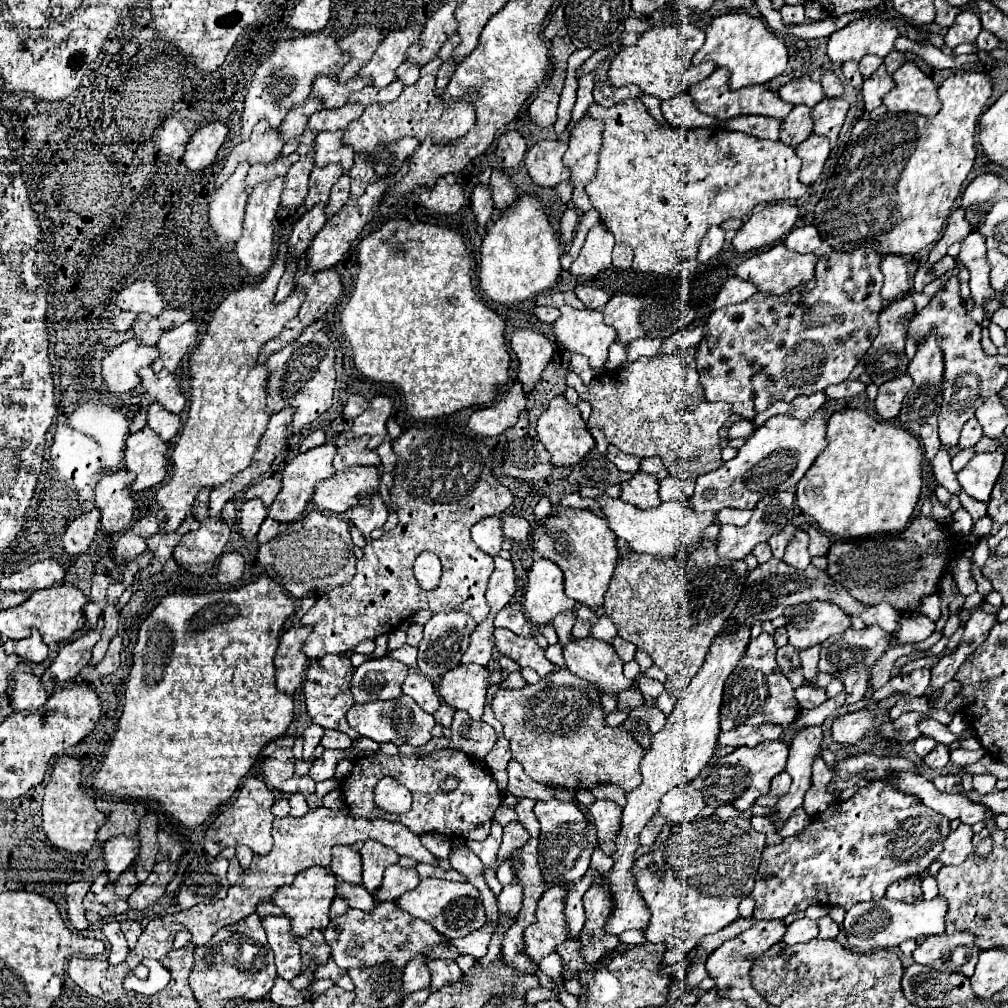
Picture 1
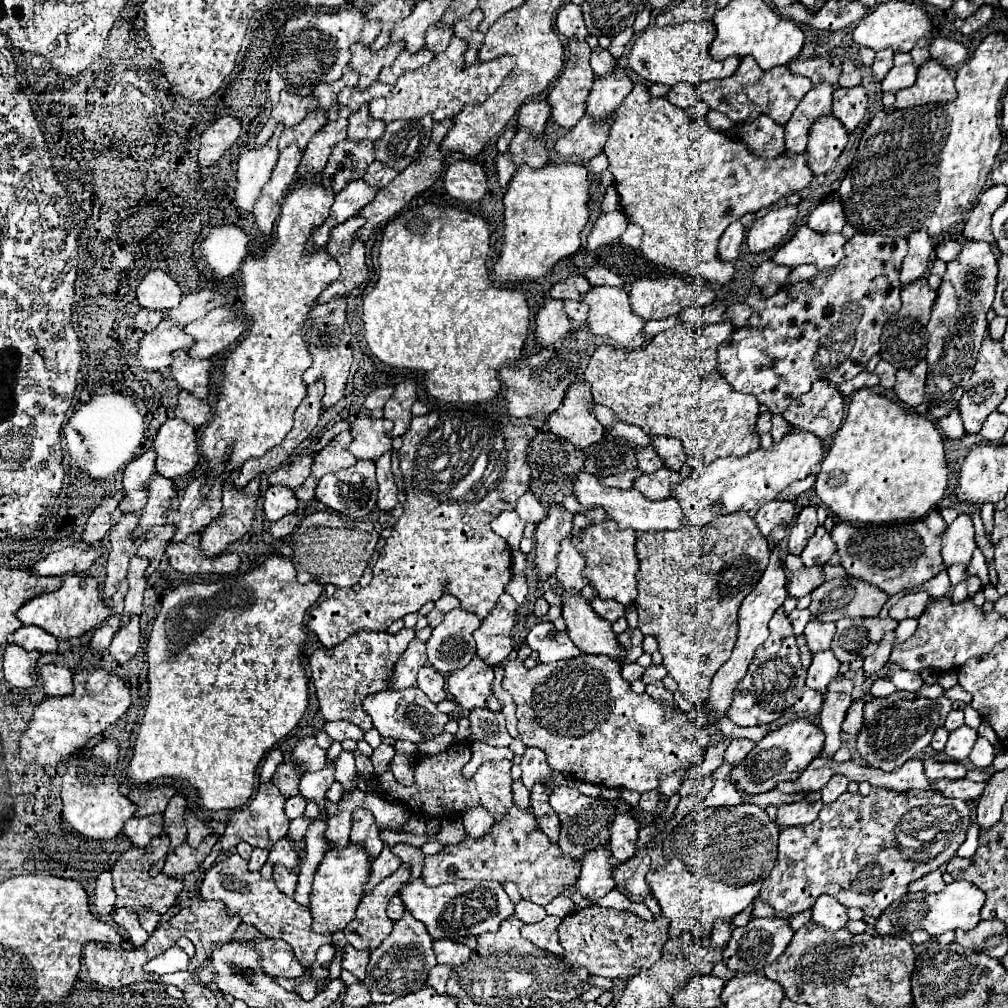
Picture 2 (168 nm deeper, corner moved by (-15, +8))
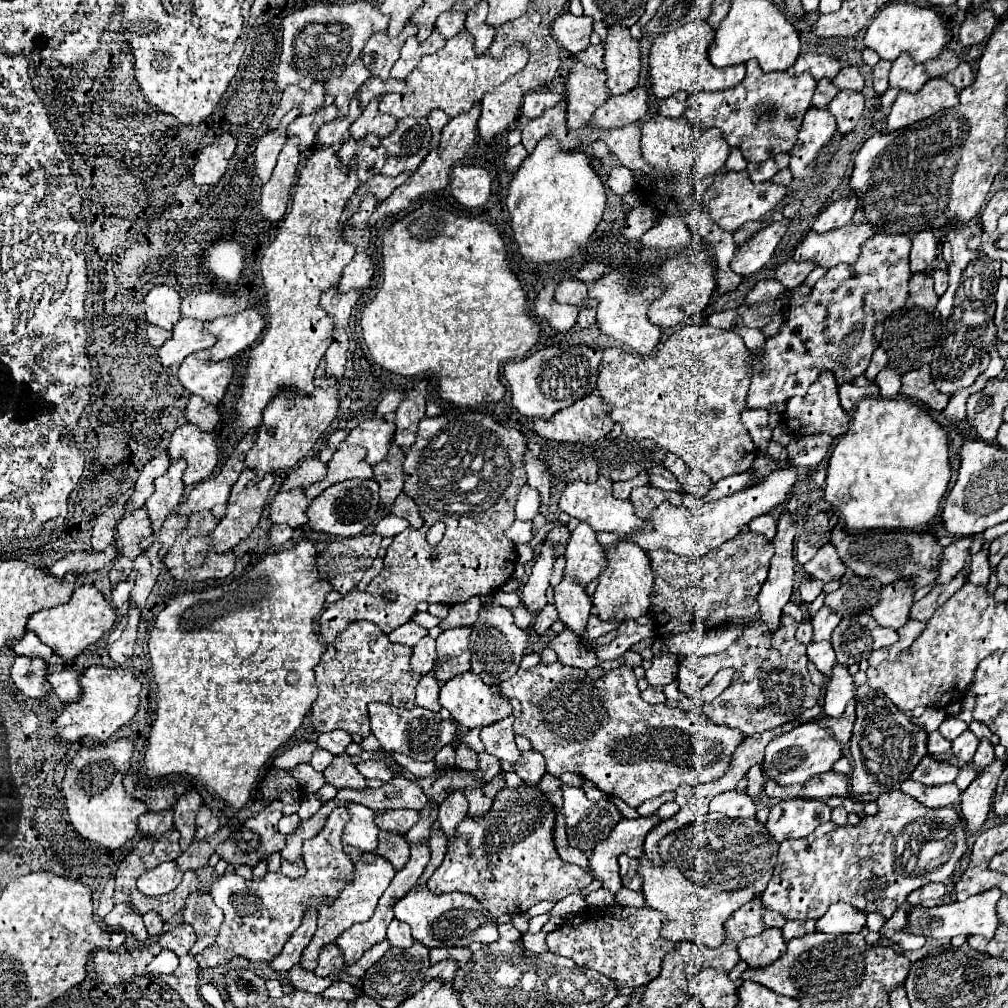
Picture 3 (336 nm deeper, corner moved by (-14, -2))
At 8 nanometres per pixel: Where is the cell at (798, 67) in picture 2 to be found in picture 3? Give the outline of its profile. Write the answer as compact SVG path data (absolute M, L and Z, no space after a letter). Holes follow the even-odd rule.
M812 52L800 54L798 60L792 66L794 76L798 76L802 72L808 72L808 74L814 76L814 80L822 80L822 78L834 80L838 70L840 70L838 60L834 60L834 58L826 56L826 54L812 54Z

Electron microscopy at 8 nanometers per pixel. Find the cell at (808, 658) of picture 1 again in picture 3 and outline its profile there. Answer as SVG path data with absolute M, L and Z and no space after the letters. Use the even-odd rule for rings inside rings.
M822 606L814 616L812 616L812 626L814 626L814 642L830 640L830 634L840 622L840 614L830 610L828 606Z

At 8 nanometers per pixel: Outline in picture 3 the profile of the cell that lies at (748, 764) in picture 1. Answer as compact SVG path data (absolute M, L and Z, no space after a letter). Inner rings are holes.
M806 722L796 726L794 730L774 738L766 746L766 760L764 760L764 774L772 776L780 786L790 784L802 784L814 774L830 772L834 762L842 758L842 744L834 740L826 728L822 728L816 722Z

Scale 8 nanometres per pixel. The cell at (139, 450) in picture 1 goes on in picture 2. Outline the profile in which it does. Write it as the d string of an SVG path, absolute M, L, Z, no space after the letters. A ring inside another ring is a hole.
M179 418L167 420L153 440L153 450L157 452L155 468L161 476L175 478L187 474L199 460L195 428Z

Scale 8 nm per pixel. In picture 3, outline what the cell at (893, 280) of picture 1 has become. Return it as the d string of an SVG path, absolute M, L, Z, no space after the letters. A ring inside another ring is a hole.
M922 230L922 232L914 234L912 250L910 250L912 272L920 272L920 270L930 268L932 260L936 258L936 244L938 244L938 238L934 236L932 230Z

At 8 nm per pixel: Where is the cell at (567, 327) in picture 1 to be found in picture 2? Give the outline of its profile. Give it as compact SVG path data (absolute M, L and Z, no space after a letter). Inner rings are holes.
M611 286L591 288L591 292L587 292L581 298L581 302L585 302L589 306L587 326L591 328L593 334L609 338L619 348L625 348L625 350L635 350L635 348L639 348L645 342L645 338L643 338L643 326L645 326L645 322L631 312L629 296L627 296L625 288L611 288Z

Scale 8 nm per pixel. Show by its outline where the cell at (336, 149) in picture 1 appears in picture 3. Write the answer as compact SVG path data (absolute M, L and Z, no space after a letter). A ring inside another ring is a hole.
M374 98L364 108L364 112L352 122L350 134L354 140L362 140L366 134L376 134L378 138L384 138L384 136L392 134L392 130L396 128L398 120L390 118L390 114L382 114L378 110L378 102L380 102L380 98Z

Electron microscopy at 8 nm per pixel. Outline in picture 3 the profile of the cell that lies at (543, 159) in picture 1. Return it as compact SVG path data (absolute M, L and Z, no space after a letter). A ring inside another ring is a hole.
M636 86L626 94L608 98L608 102L594 112L594 120L590 122L590 126L618 128L638 122L646 112L648 112L648 92L644 86Z

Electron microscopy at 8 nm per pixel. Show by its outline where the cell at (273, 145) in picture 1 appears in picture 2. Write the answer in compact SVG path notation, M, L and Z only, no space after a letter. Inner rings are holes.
M281 92L281 100L279 104L273 108L271 116L269 116L269 122L263 126L263 130L259 132L257 136L257 142L255 142L255 148L263 146L275 132L275 126L277 124L283 124L283 126L297 126L299 122L303 122L303 118L313 112L317 108L317 100L313 96L293 96L293 94L287 94L287 92Z

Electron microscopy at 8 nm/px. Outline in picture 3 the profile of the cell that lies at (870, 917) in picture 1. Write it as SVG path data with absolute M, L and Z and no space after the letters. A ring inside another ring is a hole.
M990 888L986 892L974 894L964 902L952 902L952 904L942 904L936 908L916 908L912 912L908 912L906 918L906 930L912 934L922 934L926 938L942 938L942 940L950 940L958 934L980 934L984 938L992 938L996 928L998 928L998 916L996 916L996 904L1000 900L1000 890L998 888Z

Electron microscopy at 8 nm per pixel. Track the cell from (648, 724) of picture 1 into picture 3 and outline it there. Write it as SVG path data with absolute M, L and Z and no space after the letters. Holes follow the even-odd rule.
M648 686L644 692L642 692L642 698L650 704L660 704L660 702L666 702L666 696L664 696L664 688L662 686Z

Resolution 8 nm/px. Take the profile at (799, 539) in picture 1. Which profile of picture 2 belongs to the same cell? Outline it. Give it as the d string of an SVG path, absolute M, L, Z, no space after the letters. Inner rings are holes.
M819 526L815 530L815 534L811 536L809 544L803 548L803 552L799 556L801 556L801 560L803 560L805 566L823 566L823 564L827 564L827 560L835 552L837 552L837 546L831 540L829 532L823 526Z

